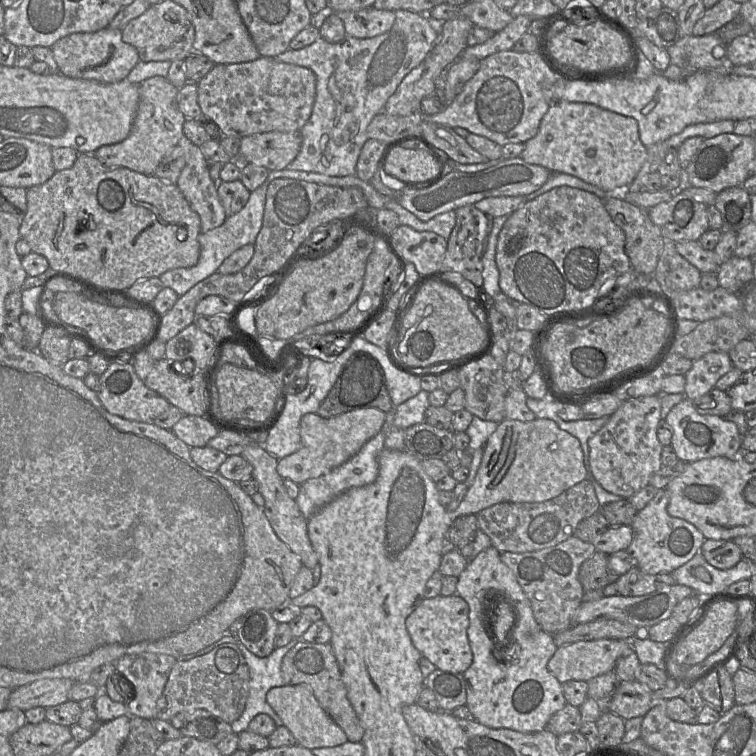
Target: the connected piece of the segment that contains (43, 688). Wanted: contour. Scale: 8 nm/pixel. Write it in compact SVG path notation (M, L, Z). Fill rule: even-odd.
M67 678L34 681L13 689L8 699L7 708L26 711L34 707L48 708L62 704L68 700L68 693L74 683L73 680Z

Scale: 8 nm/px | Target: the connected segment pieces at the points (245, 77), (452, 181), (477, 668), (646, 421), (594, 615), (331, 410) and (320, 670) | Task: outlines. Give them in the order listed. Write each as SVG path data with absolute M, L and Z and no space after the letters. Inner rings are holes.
M262 57L241 63L215 64L197 82L198 104L206 116L221 129L224 136L243 138L270 131L299 131L311 116L316 95L316 77L308 68Z
M522 158L499 160L495 165L475 173L448 170L436 184L423 188L411 189L404 187L397 202L414 214L419 220L426 222L441 213L466 206L489 197L526 196L538 190L552 173L545 167L526 163Z
M494 546L481 551L467 564L456 584L456 594L469 606L467 635L473 654L472 664L463 673L466 705L476 721L484 726L536 733L546 729L553 714L566 705L562 684L547 668L548 661L558 647L554 636L544 631L535 620L529 599L512 570L502 562L500 554ZM492 590L498 599L510 606L515 616L515 623L504 638L495 633L495 601L489 594ZM503 639L510 646L500 652Z
M659 395L641 396L623 401L609 417L609 421L588 440L589 466L592 476L608 492L622 498L630 498L649 484L650 478L662 467L663 445L657 436L661 420L661 399Z
M681 584L665 585L656 591L642 596L603 596L594 601L582 601L575 613L575 624L581 624L598 618L610 618L635 626L639 631L671 617L674 607L684 598L696 595L694 590Z
M355 351L344 360L344 367L334 386L321 402L317 414L324 418L330 418L362 408L378 408L388 413L393 407L387 390L385 373L379 361L367 351Z
M298 639L296 645L282 659L281 671L286 685L307 684L312 688L321 707L343 729L348 741L362 742L364 728L347 697L347 690L330 643L320 644Z

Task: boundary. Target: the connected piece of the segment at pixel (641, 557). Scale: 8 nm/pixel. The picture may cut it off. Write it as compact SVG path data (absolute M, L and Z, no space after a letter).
M666 488L658 489L654 498L637 512L631 523L633 539L626 549L637 560L637 566L647 574L672 573L674 570L688 562L701 549L705 537L692 523L668 514L667 506L669 495Z

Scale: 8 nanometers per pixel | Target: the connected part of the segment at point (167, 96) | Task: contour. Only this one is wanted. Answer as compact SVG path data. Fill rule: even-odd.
M153 76L138 85L139 103L131 131L123 141L99 147L94 155L107 167L126 167L145 175L153 175L163 157L184 141L186 120L177 104L178 88L167 77Z

